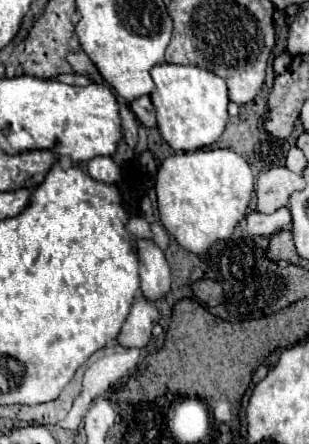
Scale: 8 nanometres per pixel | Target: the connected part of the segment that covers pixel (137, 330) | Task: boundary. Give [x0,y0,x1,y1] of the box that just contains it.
[118,295,160,347]

